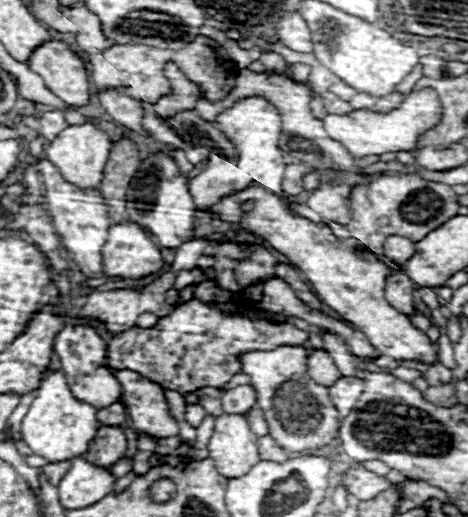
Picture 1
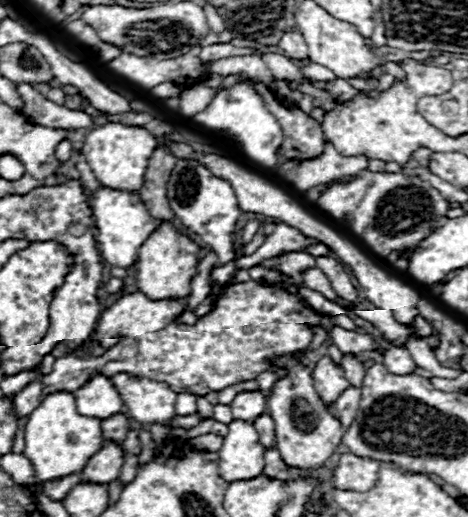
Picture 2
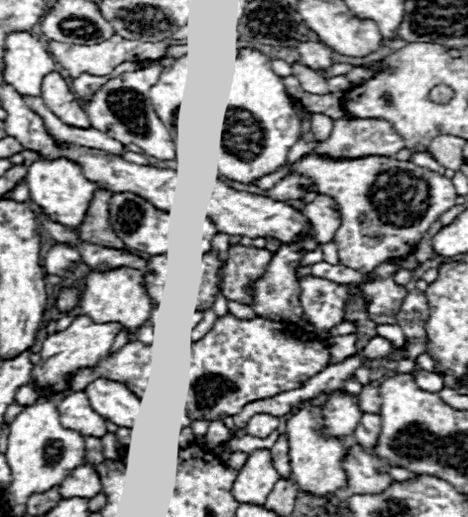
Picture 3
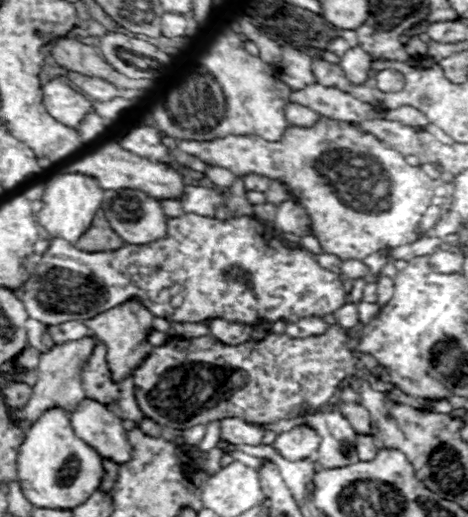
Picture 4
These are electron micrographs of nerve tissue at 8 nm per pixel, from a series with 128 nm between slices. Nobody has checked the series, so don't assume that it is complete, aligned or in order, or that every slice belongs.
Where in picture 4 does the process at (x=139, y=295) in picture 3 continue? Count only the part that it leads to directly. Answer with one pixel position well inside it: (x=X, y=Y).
(x=123, y=332)

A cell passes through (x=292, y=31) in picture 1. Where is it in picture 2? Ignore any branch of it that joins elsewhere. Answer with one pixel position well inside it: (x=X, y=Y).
(x=292, y=43)

